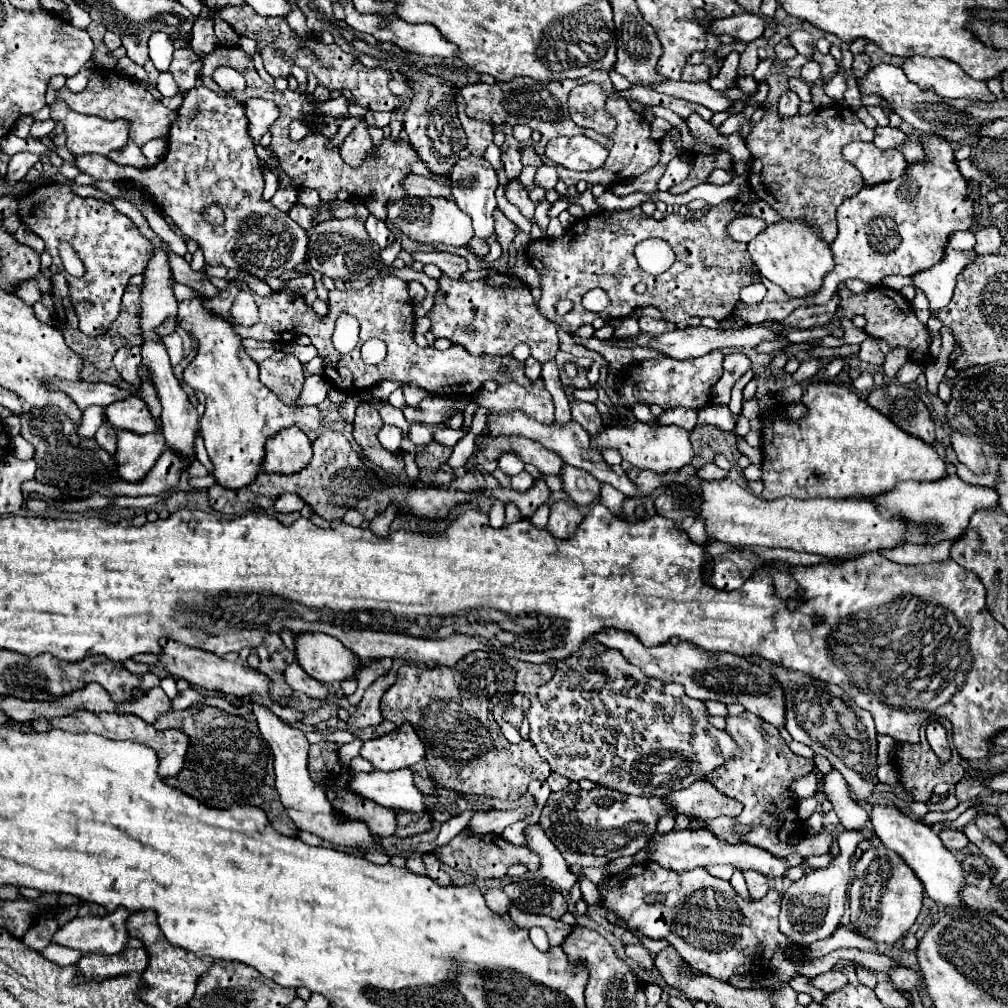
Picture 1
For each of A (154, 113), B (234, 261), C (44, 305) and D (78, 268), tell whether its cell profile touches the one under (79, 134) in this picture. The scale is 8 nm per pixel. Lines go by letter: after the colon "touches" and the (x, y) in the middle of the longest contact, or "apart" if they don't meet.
A: touches (97, 116)
B: touches (91, 153)
C: apart
D: apart

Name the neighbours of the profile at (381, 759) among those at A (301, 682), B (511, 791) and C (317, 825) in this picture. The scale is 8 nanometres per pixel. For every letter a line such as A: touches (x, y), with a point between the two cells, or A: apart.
A: apart
B: touches (416, 735)
C: apart

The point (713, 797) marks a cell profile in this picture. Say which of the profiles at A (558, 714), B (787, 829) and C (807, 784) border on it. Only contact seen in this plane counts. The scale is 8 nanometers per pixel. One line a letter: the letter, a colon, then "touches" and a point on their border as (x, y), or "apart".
A: touches (683, 788)
B: touches (728, 797)
C: apart

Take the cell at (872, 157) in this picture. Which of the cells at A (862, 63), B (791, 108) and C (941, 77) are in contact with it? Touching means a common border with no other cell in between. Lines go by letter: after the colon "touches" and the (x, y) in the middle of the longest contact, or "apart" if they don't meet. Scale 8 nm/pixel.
A: apart
B: apart
C: apart

